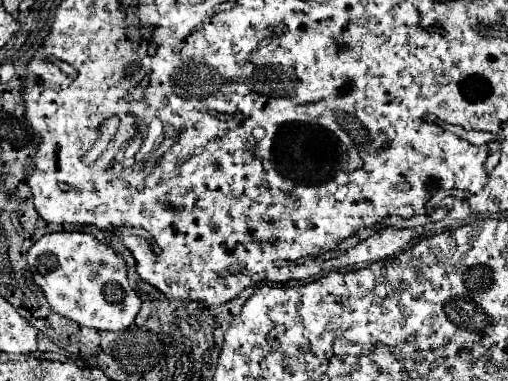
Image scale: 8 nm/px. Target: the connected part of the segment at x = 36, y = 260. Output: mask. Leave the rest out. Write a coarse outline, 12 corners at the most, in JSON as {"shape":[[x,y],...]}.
{"shape":[[53,232],[27,262],[55,312],[125,330],[142,279],[121,238]]}

